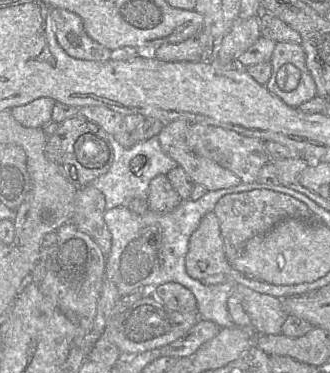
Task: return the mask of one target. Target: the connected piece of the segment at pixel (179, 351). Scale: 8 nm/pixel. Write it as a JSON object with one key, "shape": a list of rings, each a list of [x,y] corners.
{"shape":[[[200,319],[184,336],[160,348],[161,356],[192,357],[207,341],[214,338],[221,327],[215,322]]]}

